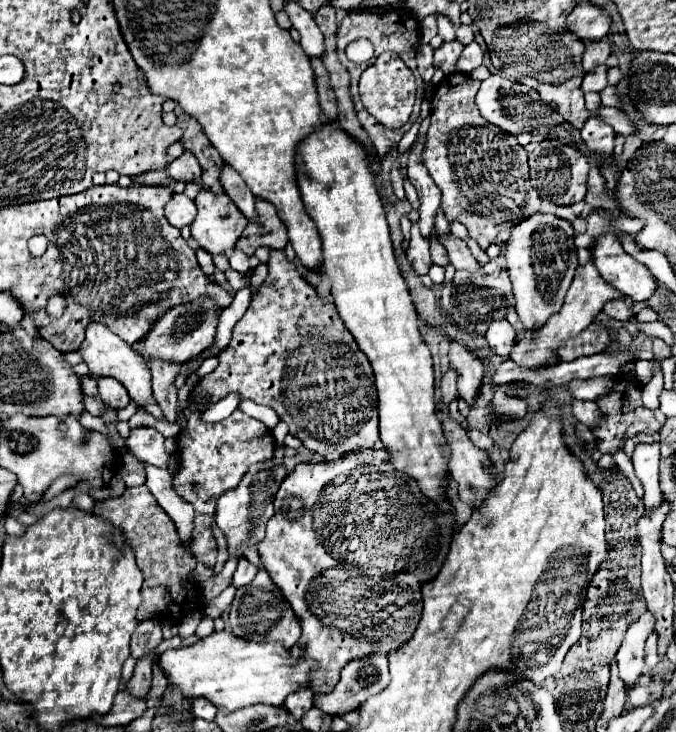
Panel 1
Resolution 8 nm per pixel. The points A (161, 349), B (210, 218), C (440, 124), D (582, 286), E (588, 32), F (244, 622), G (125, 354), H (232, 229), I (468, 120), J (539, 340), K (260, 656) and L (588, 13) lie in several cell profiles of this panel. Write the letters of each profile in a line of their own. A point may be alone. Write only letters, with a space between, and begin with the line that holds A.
A
B H
C I
D J
E L
F
G
K

